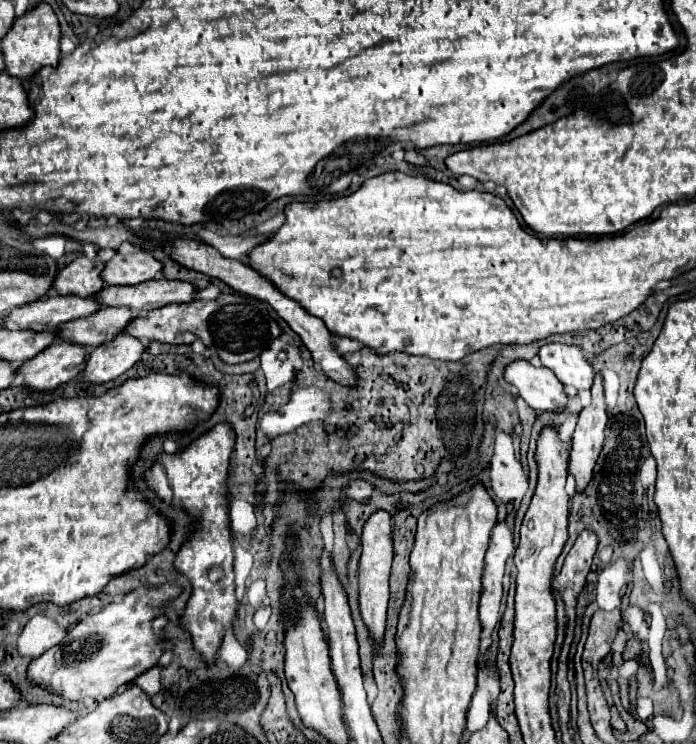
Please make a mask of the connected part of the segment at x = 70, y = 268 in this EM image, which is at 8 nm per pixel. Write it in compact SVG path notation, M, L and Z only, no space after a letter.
M85 255L71 261L65 269L59 271L53 287L59 295L79 295L79 297L91 297L97 295L101 289L105 289L105 283L101 281L105 261L99 257L87 259Z

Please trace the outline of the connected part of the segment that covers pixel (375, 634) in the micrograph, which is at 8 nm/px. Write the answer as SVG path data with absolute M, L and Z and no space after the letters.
M377 511L373 513L373 517L369 517L369 521L363 527L363 553L361 553L361 561L359 561L359 603L361 603L361 617L365 621L365 625L369 627L369 633L373 637L373 641L377 645L383 643L383 631L385 631L385 617L387 617L387 601L389 601L389 571L391 571L391 561L393 561L393 541L389 537L391 533L391 517L385 511Z

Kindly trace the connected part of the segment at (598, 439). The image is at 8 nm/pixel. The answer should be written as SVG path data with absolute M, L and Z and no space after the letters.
M601 375L595 377L591 395L593 395L593 403L587 409L583 409L579 415L577 429L573 433L573 447L569 453L569 473L575 477L577 491L583 491L583 487L589 485L593 477L593 467L597 463L597 457L605 441L607 413L605 413Z

